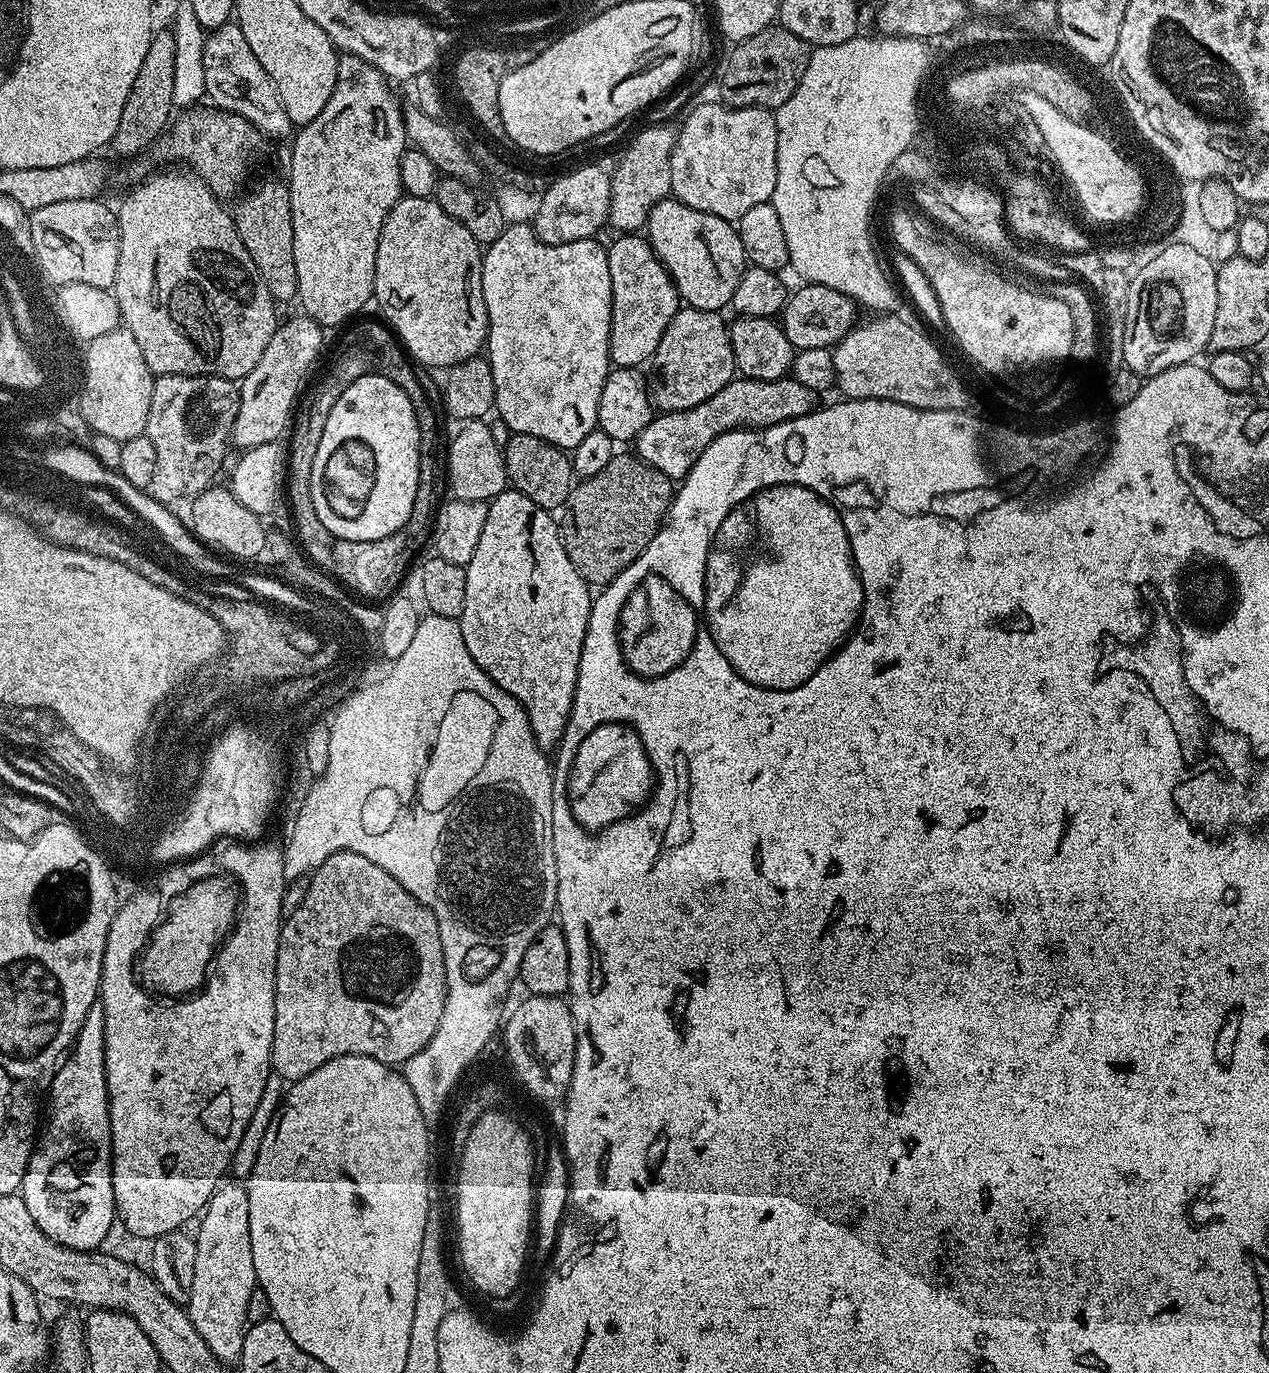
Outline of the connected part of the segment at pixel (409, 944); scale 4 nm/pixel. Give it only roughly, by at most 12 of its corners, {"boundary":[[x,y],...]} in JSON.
{"boundary":[[362,854],[280,925],[272,1072],[403,1066],[448,983],[438,918]]}

